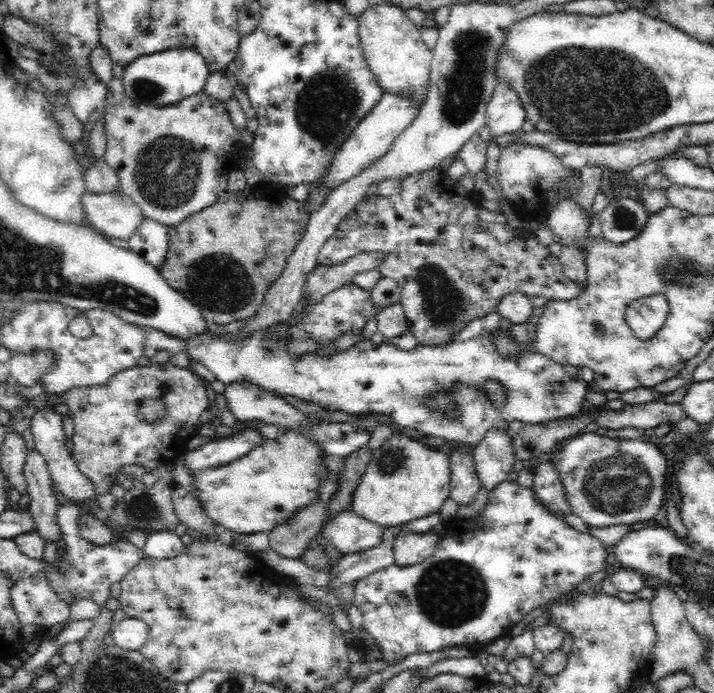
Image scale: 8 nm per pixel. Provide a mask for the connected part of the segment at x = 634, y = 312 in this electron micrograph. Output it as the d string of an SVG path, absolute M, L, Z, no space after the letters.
M657 292L632 300L625 312L626 322L632 327L635 336L646 340L665 323L670 310L671 305L666 294Z

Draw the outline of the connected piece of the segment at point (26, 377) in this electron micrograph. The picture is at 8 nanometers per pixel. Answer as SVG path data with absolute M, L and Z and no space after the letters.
M16 351L11 354L9 359L9 372L15 376L19 384L24 387L32 388L32 386L38 386L38 378L43 376L48 368L55 362L54 351L30 351L26 354L24 351Z

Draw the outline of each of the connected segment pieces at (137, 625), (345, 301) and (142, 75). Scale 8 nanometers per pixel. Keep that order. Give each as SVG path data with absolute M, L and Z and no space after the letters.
M128 617L111 626L113 643L128 651L140 651L148 641L150 630L144 620Z
M346 284L342 288L335 289L334 292L327 293L320 304L308 309L310 320L304 324L304 328L314 336L316 342L326 344L347 330L364 329L364 325L375 312L373 306L374 302L369 292L364 292L356 284Z
M171 49L132 60L125 66L122 77L126 95L131 100L140 105L166 107L202 91L209 74L202 54L192 49Z

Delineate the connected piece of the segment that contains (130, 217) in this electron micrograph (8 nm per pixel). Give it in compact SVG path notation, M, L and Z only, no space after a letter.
M120 189L103 193L85 190L81 205L88 225L110 238L128 240L144 218L142 211Z

